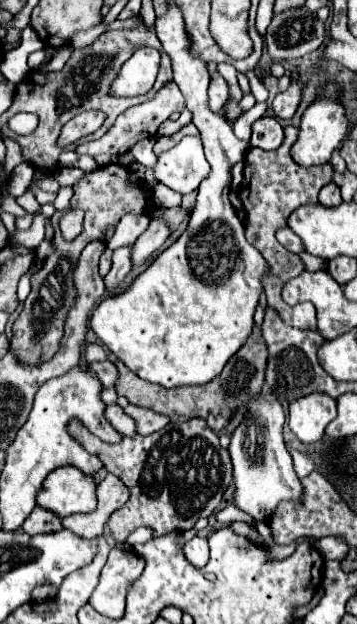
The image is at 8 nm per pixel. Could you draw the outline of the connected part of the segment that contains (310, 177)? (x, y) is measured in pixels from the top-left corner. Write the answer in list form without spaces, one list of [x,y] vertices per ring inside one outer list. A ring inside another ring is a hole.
[[[287,125],[287,135],[283,147],[277,151],[263,151],[259,147],[251,147],[245,155],[245,189],[247,189],[247,201],[243,203],[245,209],[245,237],[247,241],[267,259],[271,265],[271,275],[265,279],[265,295],[267,295],[267,305],[273,307],[285,325],[297,327],[297,329],[317,329],[317,317],[314,305],[311,302],[304,302],[296,306],[289,306],[283,297],[281,289],[283,285],[305,273],[305,265],[299,255],[293,255],[281,247],[275,239],[275,231],[281,227],[287,227],[287,217],[301,205],[317,205],[317,195],[323,185],[329,185],[333,181],[333,167],[331,163],[315,165],[315,167],[303,167],[291,157],[291,147],[297,139],[297,127]]]

